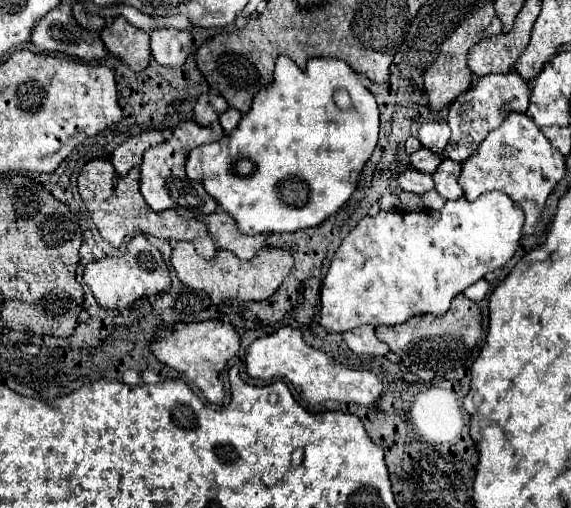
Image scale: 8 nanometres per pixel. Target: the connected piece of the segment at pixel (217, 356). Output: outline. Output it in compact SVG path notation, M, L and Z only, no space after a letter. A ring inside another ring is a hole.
M208 319L202 323L186 323L176 325L174 329L160 329L158 337L152 343L152 353L164 365L176 369L180 375L190 379L210 403L222 405L224 403L224 385L220 381L220 373L224 371L226 363L238 355L240 351L240 335L236 333L234 325L224 319Z

